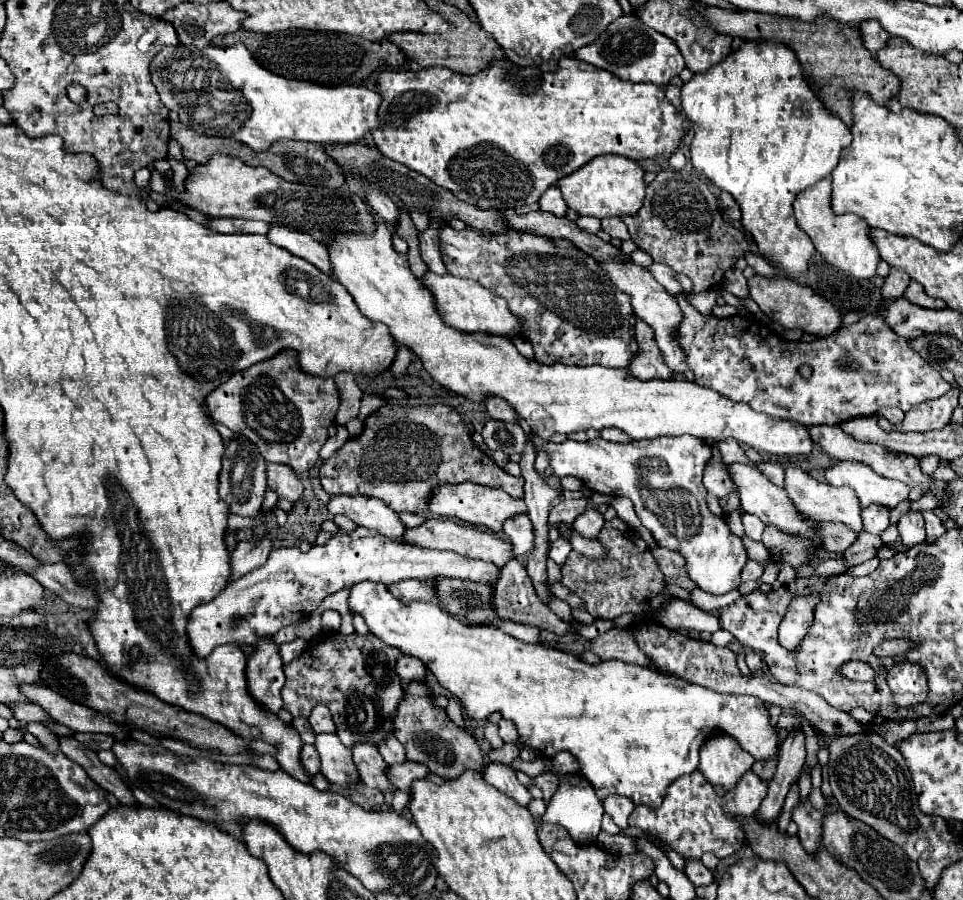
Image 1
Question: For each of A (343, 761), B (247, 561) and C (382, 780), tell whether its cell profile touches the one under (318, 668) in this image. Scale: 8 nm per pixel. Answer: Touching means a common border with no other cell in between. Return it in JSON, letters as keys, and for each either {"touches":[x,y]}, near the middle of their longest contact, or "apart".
{"A":{"touches":[343,743]},"B":"apart","C":{"touches":[365,742]}}

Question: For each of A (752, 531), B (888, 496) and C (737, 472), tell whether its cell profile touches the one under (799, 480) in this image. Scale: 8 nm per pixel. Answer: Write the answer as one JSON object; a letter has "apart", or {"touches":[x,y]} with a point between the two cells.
{"A":"apart","B":{"touches":[849,488]},"C":{"touches":[792,502]}}

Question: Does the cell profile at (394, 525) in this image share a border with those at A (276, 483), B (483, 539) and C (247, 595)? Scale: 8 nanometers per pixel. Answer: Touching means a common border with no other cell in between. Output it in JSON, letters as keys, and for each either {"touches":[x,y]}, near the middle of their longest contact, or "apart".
{"A":"apart","B":{"touches":[408,538]},"C":{"touches":[384,536]}}

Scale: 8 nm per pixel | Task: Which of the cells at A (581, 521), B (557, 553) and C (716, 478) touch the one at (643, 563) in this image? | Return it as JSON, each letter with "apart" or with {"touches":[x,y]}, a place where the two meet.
{"A":{"touches":[601,530]},"B":{"touches":[567,557]},"C":"apart"}

